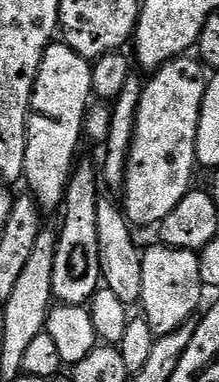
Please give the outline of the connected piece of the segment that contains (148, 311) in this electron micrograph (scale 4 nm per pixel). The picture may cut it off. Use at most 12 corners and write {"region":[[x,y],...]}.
{"region":[[146,245],[139,310],[154,335],[202,309],[194,251]]}

